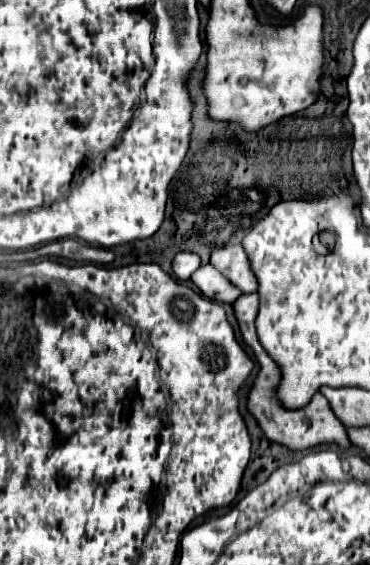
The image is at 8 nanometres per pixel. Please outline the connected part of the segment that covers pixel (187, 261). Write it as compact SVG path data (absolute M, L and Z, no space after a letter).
M179 252L175 258L173 258L173 274L179 278L179 280L189 280L191 274L201 266L201 260L197 254L193 252Z

